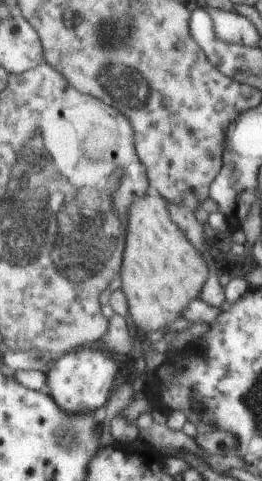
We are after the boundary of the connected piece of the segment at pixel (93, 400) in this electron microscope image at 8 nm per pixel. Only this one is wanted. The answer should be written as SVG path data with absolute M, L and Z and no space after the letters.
M96 345L83 346L68 352L59 359L47 373L49 396L55 399L57 406L69 414L93 414L101 410L110 399L111 390L119 374L119 364L113 360L109 351Z

